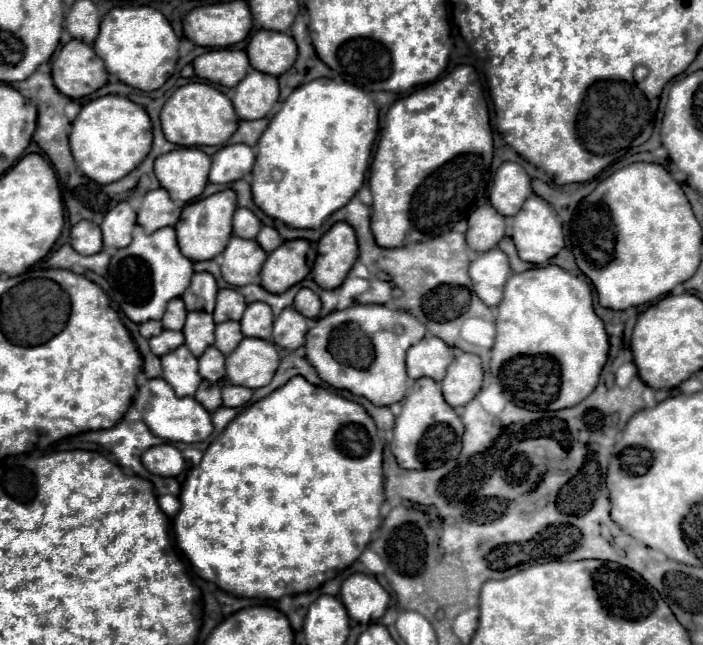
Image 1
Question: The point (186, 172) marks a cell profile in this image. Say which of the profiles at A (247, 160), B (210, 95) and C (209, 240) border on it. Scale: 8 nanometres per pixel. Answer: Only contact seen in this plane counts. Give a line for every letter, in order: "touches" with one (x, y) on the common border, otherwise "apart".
A: touches (210, 169)
B: touches (189, 146)
C: touches (190, 201)

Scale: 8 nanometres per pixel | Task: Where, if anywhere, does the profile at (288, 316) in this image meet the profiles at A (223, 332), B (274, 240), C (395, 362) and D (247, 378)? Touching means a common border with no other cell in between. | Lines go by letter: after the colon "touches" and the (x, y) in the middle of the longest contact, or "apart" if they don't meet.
A: apart
B: apart
C: touches (305, 337)
D: touches (276, 345)

